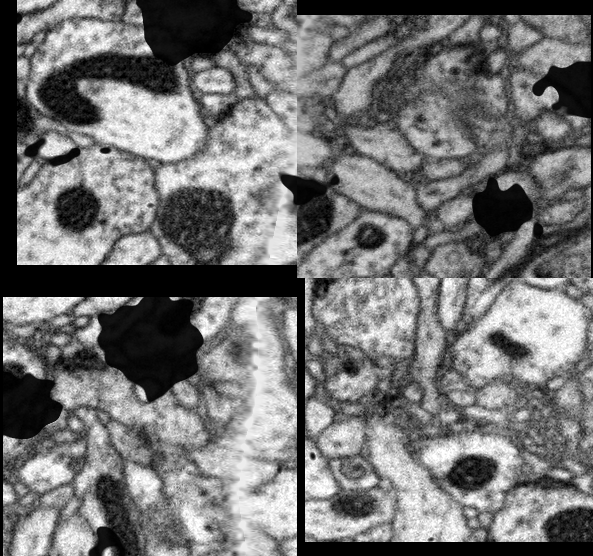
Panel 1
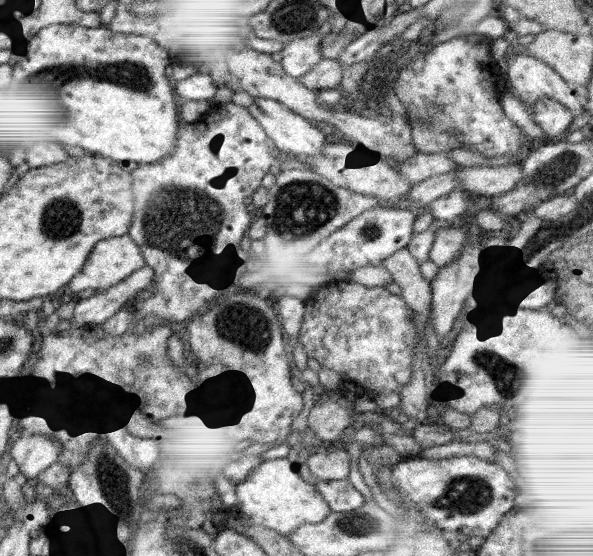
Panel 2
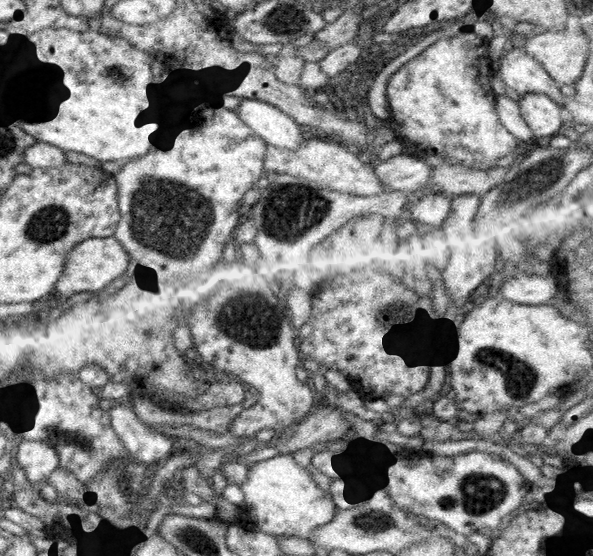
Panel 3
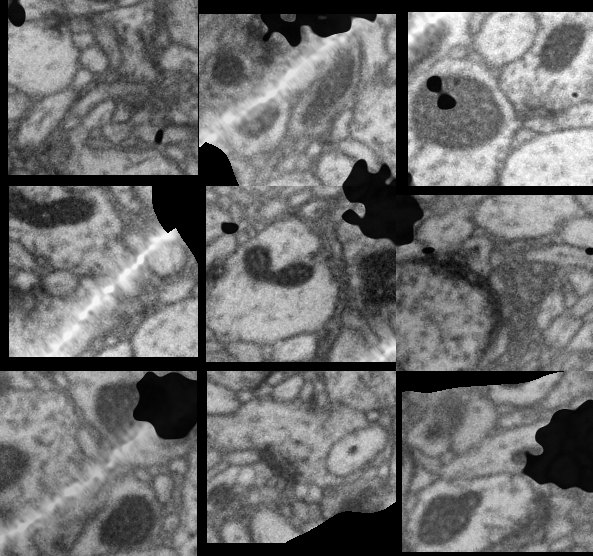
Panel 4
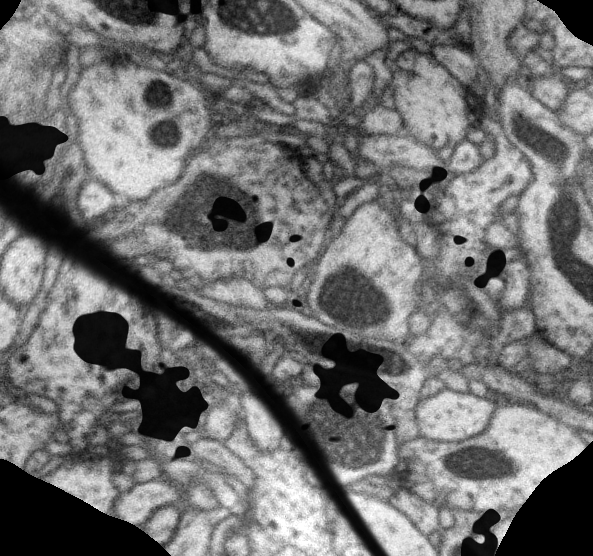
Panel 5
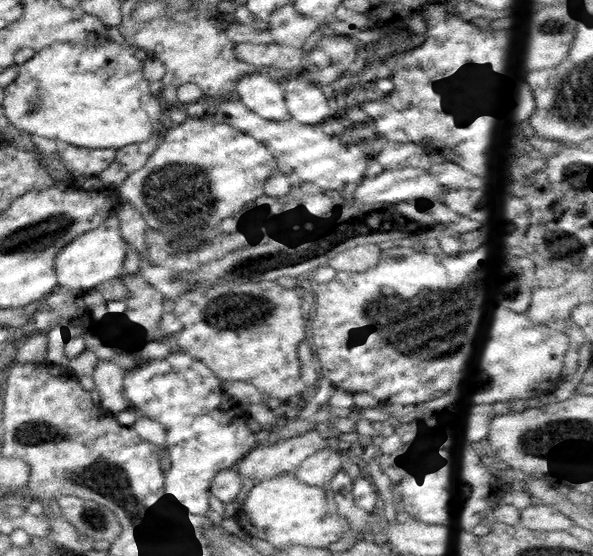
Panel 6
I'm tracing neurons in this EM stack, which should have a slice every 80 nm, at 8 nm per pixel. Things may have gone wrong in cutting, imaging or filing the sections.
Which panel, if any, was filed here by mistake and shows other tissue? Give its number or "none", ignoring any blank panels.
none

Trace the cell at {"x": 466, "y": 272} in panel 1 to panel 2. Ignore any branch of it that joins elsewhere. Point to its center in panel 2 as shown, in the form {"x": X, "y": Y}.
{"x": 447, "y": 243}

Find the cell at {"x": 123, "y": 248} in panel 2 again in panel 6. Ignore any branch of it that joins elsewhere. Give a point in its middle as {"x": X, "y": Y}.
{"x": 94, "y": 257}

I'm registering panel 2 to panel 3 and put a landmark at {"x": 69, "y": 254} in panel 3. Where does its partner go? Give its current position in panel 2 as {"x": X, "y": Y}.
{"x": 78, "y": 252}

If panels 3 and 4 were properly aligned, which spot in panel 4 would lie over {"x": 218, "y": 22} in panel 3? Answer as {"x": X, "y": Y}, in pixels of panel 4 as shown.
{"x": 282, "y": 467}

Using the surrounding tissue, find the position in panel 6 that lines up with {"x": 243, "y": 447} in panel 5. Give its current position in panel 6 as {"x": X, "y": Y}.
{"x": 273, "y": 75}

